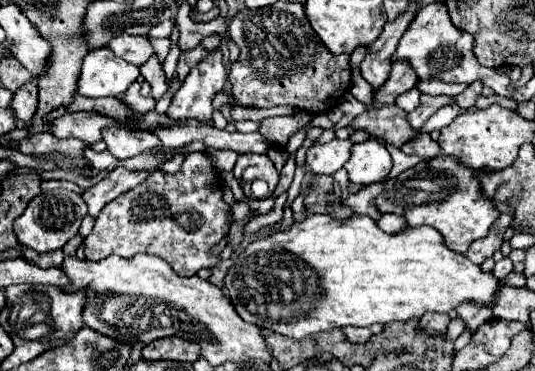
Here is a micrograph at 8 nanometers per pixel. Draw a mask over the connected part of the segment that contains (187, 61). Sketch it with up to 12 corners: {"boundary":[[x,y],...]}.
{"boundary":[[201,47],[181,53],[177,63],[179,77],[169,87],[173,95],[187,73],[205,57]]}

